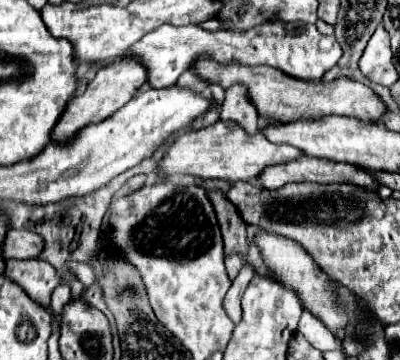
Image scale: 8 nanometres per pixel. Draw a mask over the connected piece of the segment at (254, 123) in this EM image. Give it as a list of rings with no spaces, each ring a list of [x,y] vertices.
[[[240,84],[226,90],[226,100],[220,116],[222,120],[234,120],[236,124],[242,124],[242,128],[246,128],[246,132],[250,134],[258,130],[258,112],[246,98],[246,88],[242,88]]]

